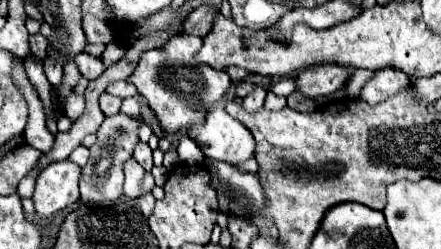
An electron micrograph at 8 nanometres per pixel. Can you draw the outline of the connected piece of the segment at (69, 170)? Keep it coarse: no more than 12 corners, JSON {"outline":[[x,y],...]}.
{"outline":[[70,160],[46,166],[32,196],[48,218],[80,198],[80,168]]}

